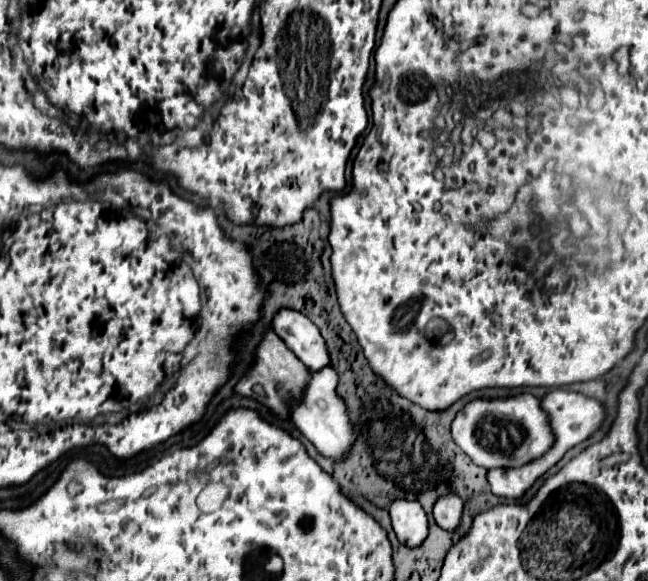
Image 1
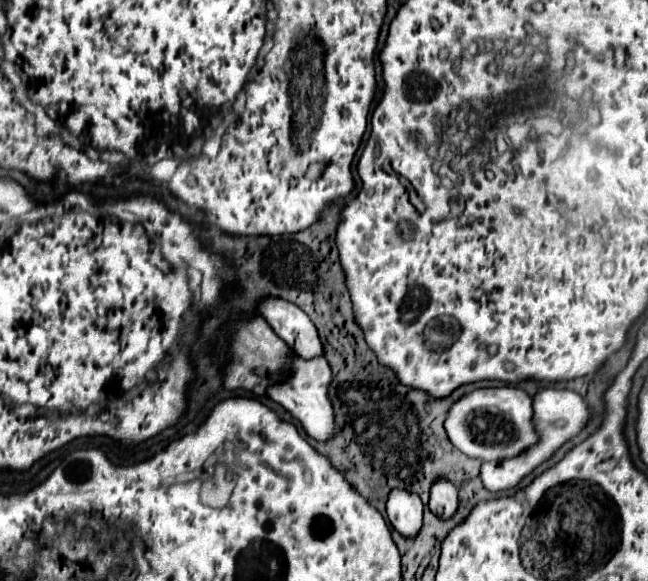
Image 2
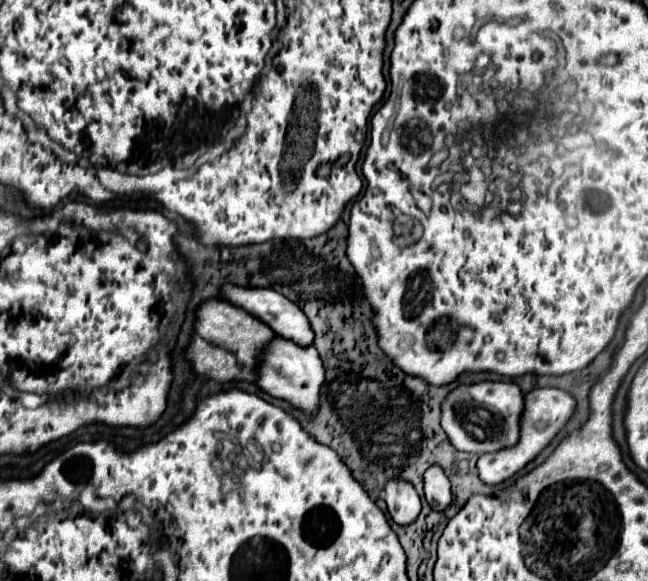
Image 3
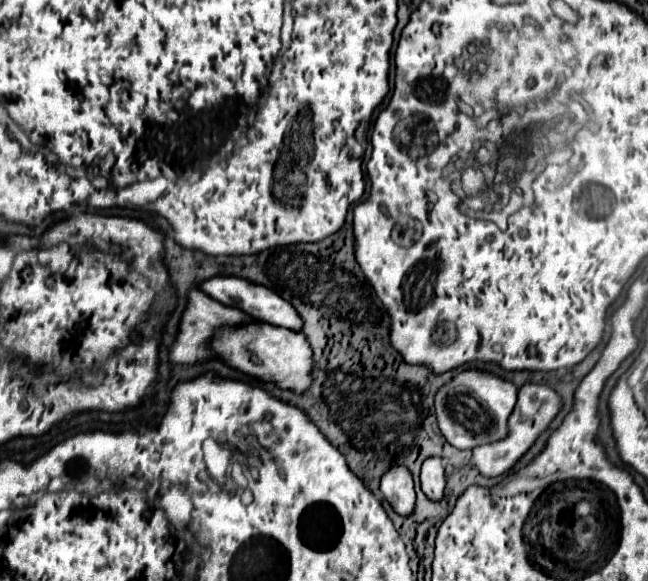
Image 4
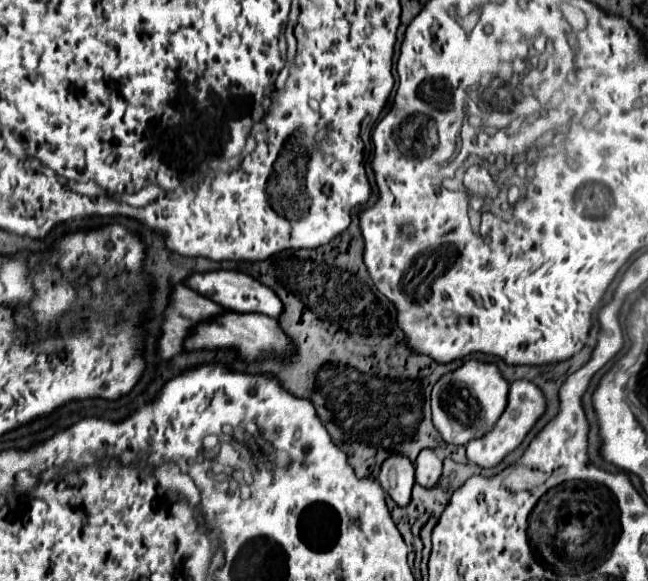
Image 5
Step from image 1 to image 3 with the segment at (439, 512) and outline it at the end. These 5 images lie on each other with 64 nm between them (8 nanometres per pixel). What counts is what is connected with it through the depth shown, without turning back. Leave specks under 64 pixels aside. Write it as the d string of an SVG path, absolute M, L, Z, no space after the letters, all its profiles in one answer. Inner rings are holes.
M432 466L424 472L424 494L436 510L444 510L450 504L450 480L440 466Z

